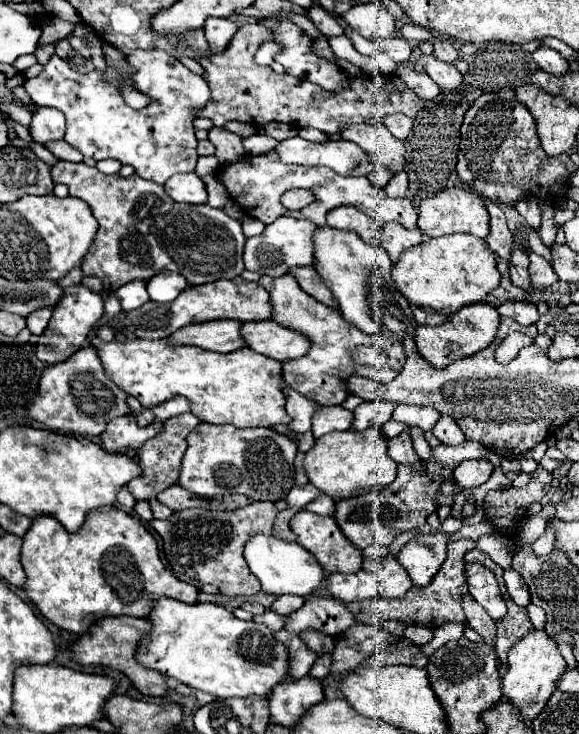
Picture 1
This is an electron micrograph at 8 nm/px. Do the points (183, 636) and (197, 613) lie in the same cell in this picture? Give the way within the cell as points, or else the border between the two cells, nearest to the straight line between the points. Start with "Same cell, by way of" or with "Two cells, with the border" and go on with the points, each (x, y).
Same cell, by way of (191, 626)

